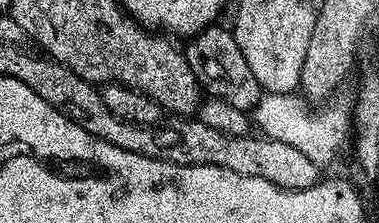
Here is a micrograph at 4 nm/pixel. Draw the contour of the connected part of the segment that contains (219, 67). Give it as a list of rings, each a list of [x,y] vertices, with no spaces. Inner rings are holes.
[[[214,23],[197,32],[185,43],[188,45],[183,45],[184,57],[186,62],[190,62],[190,70],[194,70],[201,89],[209,97],[228,102],[245,114],[251,113],[262,95],[260,83],[258,78],[254,78],[250,66],[246,63],[246,58],[242,58],[242,50],[238,50],[238,42],[233,29],[220,27],[219,23]]]

